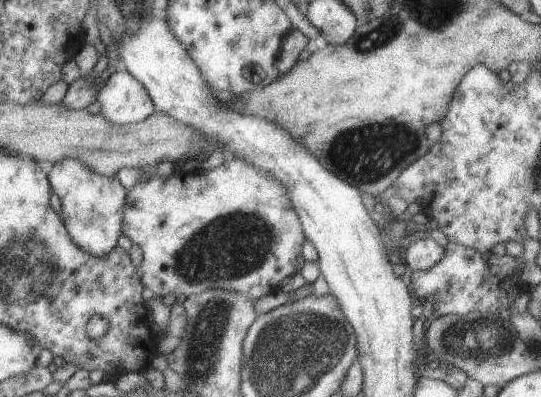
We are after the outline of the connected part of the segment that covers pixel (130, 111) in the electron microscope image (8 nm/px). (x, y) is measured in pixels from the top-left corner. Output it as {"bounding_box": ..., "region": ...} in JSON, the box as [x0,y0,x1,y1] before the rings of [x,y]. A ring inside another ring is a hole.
{"bounding_box":[97,71,157,125],"region":[[[129,71],[111,73],[98,96],[97,110],[120,125],[144,121],[157,111],[147,87]]]}

